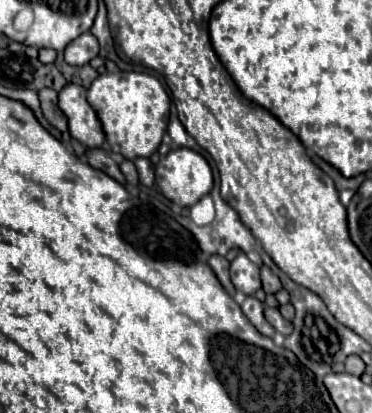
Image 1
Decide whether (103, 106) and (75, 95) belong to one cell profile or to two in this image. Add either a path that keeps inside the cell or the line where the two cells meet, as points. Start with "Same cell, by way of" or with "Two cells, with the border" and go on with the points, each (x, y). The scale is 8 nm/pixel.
Two cells, with the border (87, 89), (88, 102), (98, 115), (98, 120), (100, 120), (102, 130), (104, 131), (105, 146)

